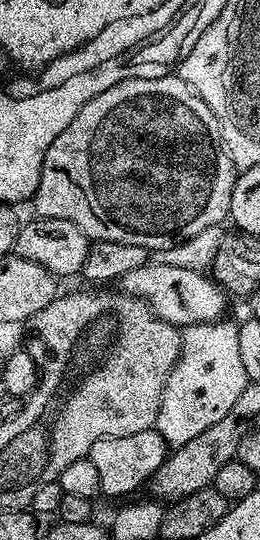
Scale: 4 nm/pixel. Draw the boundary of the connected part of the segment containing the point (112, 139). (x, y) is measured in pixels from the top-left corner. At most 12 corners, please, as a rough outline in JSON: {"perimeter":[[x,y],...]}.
{"perimeter":[[177,75],[100,91],[33,212],[148,251],[230,216],[234,164]]}

